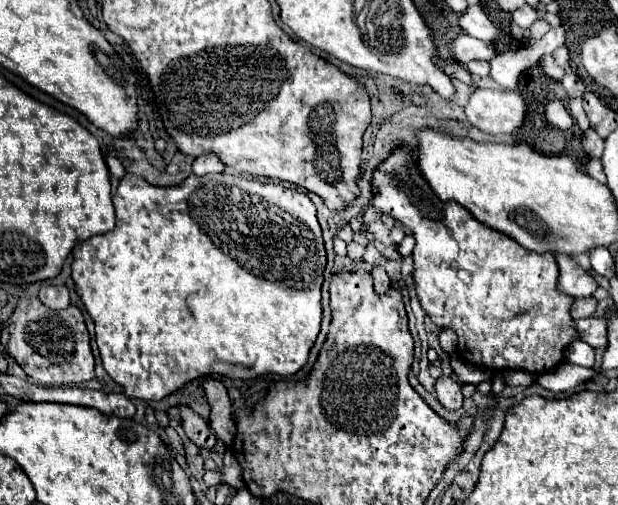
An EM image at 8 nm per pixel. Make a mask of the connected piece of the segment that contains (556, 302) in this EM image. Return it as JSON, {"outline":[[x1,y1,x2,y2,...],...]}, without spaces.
{"outline":[[411,149,395,151,373,177,373,187,377,193,371,205,379,213,389,213,403,227,415,235,415,285,421,307,427,311,431,321,439,327,449,327,457,333,463,325,463,343,459,337,457,357,479,369,523,369,533,375,541,375,563,361,563,351,571,341,581,339,569,309,573,297,559,293,557,277,559,267,551,253,531,253,515,243,511,237,493,231,479,223,463,205,443,203,429,189,427,181,419,175]]}

